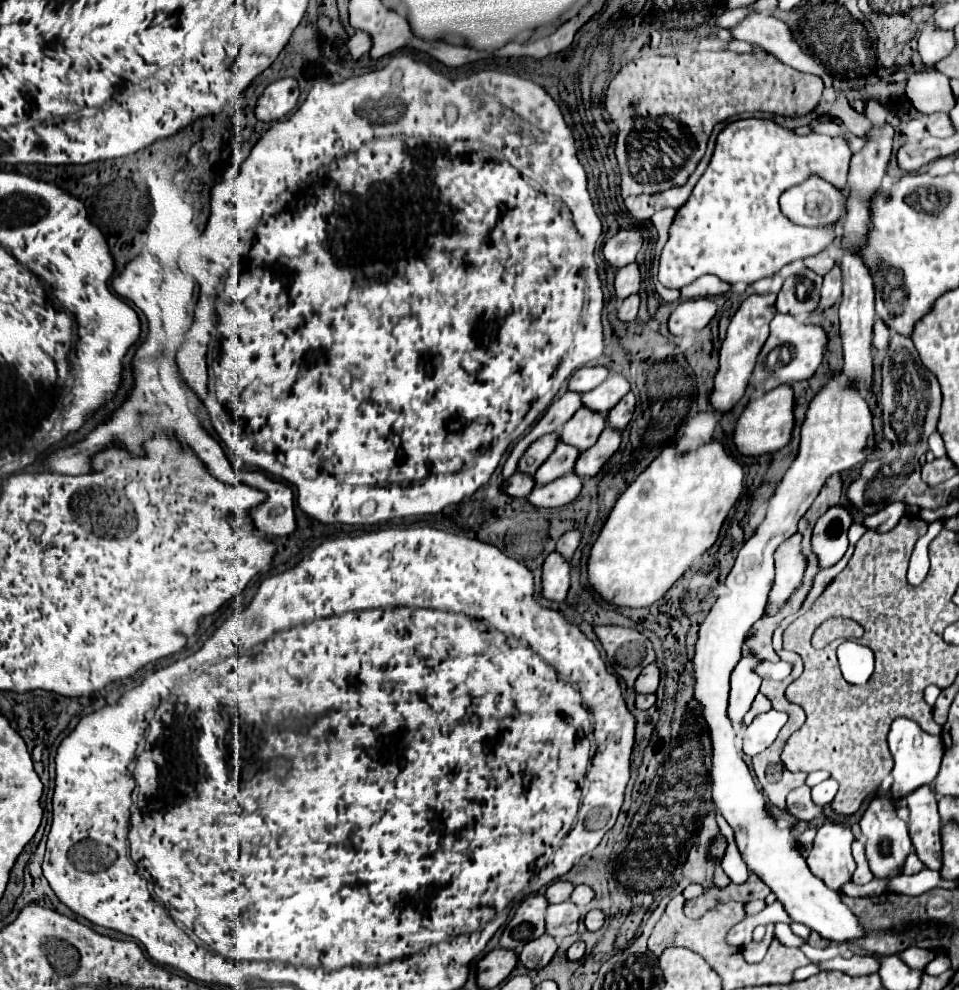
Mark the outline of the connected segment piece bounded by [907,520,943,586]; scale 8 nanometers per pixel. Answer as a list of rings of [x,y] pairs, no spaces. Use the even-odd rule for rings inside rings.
[[[939,520],[933,522],[933,524],[929,524],[926,534],[916,542],[907,571],[907,580],[912,586],[918,586],[925,580],[930,569],[928,546],[941,532],[941,528],[943,528],[943,526],[941,526]]]

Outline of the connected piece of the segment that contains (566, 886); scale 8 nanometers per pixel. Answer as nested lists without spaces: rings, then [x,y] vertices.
[[[559,880],[559,882],[553,882],[551,886],[547,886],[545,890],[545,896],[549,898],[551,904],[557,904],[557,902],[565,902],[569,898],[569,894],[573,892],[573,884],[567,882],[567,880]]]

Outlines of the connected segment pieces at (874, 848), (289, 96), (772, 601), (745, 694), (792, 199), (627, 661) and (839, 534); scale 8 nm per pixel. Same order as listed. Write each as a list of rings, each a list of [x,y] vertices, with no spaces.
[[[875,796],[867,810],[861,816],[861,832],[865,834],[867,842],[865,842],[865,850],[867,850],[867,860],[869,860],[869,868],[877,878],[893,878],[901,874],[901,866],[907,858],[907,854],[911,852],[911,838],[907,832],[907,824],[905,820],[901,820],[895,814],[895,804],[891,798],[887,796]]]
[[[281,78],[269,84],[263,92],[263,96],[257,102],[255,116],[263,122],[273,122],[285,118],[299,100],[299,86],[295,78]]]
[[[793,534],[787,542],[783,542],[775,552],[775,584],[769,594],[769,604],[765,608],[765,616],[777,614],[785,602],[797,592],[803,582],[803,574],[807,568],[807,560],[801,552],[801,534]]]
[[[749,652],[747,656],[743,656],[739,660],[739,664],[735,666],[733,674],[731,674],[731,696],[729,696],[729,718],[733,722],[743,720],[743,716],[747,714],[747,710],[751,708],[753,698],[759,692],[761,686],[761,676],[755,674],[755,666],[761,660]]]
[[[811,176],[799,186],[793,186],[781,194],[779,206],[781,212],[793,222],[801,226],[831,226],[835,220],[845,218],[845,200],[847,200],[847,190],[837,190],[829,182]]]
[[[595,626],[595,634],[601,640],[607,660],[615,674],[619,674],[627,686],[633,686],[643,670],[643,662],[655,662],[655,650],[647,636],[633,628],[623,626]]]
[[[831,506],[813,528],[813,550],[819,558],[821,568],[829,568],[837,564],[847,552],[849,540],[847,530],[853,524],[851,508],[847,506]]]

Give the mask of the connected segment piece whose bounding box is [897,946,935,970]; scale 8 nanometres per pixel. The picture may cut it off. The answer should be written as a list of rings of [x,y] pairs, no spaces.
[[[907,948],[907,950],[903,950],[901,954],[897,954],[901,960],[905,960],[907,964],[909,964],[909,968],[919,968],[919,970],[923,970],[935,956],[933,956],[933,952],[931,950],[921,950],[921,948]]]

